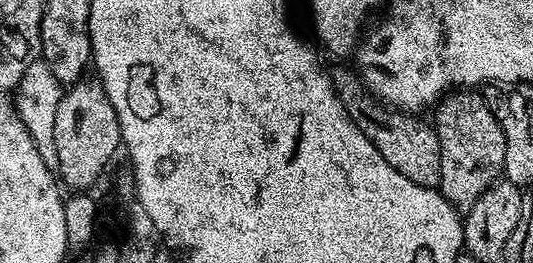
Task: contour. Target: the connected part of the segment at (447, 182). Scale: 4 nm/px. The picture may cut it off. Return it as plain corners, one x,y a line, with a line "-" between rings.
478,91
458,92
462,93
451,92
441,98
432,125
438,134
440,147
440,179
437,188
442,198
455,209
467,211
480,195
503,176
506,168
506,140
502,125
498,122
498,113
486,106
485,99

